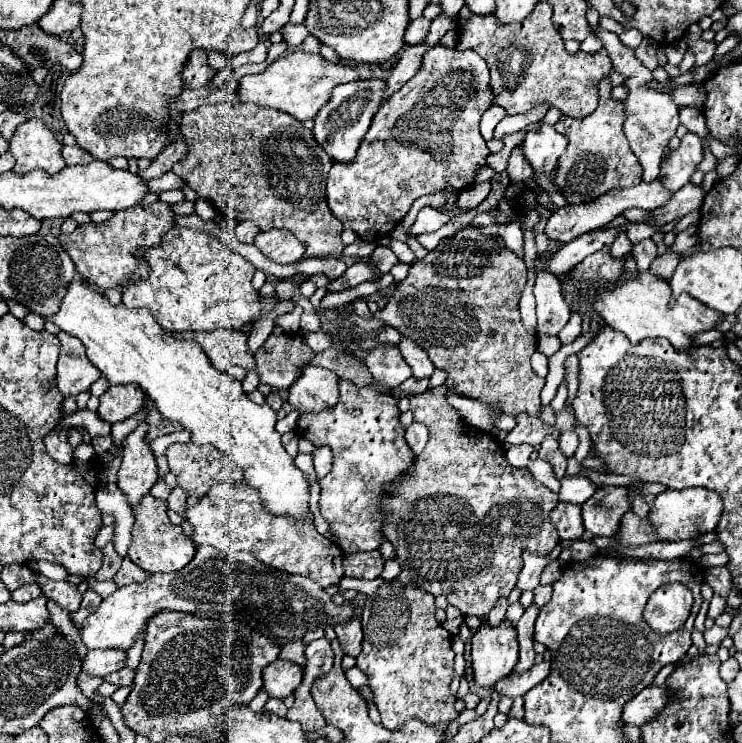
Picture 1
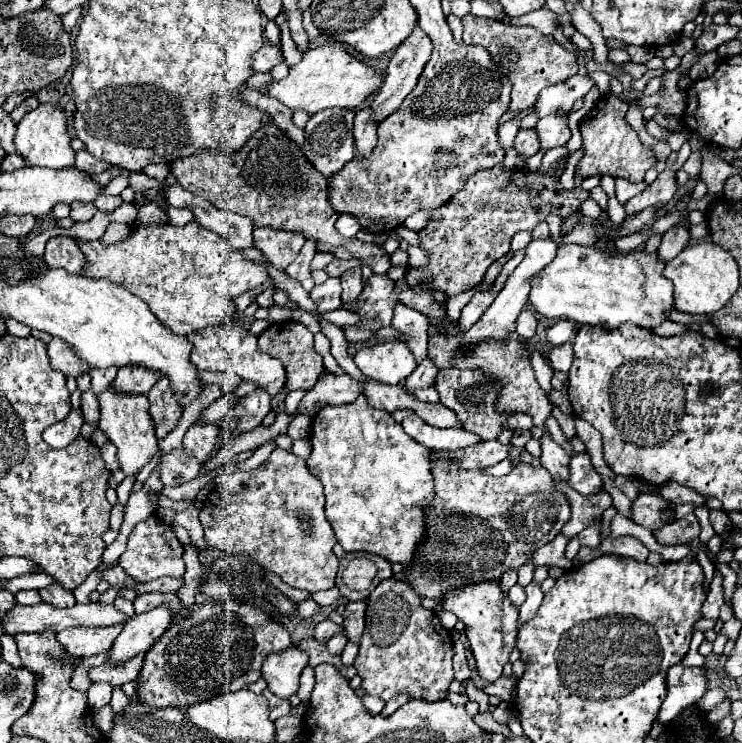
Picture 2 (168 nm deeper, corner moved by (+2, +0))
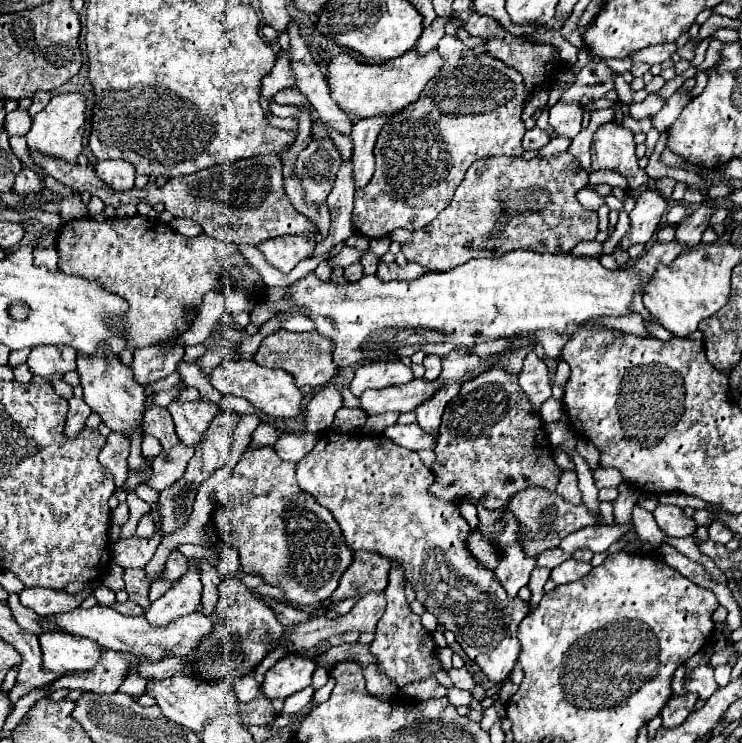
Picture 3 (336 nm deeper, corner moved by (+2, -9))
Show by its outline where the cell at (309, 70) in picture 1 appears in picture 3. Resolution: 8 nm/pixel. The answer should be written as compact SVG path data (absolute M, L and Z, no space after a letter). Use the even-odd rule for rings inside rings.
M415 50L405 52L399 58L393 58L389 62L383 62L379 66L361 64L349 54L339 54L327 64L327 84L331 90L331 98L335 104L349 114L353 120L369 118L375 114L389 114L399 112L401 108L415 102L423 90L423 86L429 82L429 78L443 66L441 56L437 50L431 50L423 58L417 56Z

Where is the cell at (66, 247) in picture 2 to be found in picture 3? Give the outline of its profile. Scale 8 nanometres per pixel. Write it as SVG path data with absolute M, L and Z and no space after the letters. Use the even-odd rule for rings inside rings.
M37 248L33 250L33 256L35 256L35 262L45 266L47 270L57 270L57 262L59 262L59 254L55 248Z

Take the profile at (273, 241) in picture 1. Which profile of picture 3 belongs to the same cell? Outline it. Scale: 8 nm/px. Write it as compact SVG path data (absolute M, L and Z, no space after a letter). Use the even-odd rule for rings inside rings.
M281 236L271 238L269 242L261 242L257 248L263 252L267 262L281 272L291 272L299 260L307 258L317 244L317 238L301 238L301 236Z

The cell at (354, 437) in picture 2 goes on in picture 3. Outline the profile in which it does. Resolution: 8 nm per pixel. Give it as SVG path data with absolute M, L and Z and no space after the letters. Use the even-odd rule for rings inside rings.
M327 430L319 436L315 448L297 464L297 482L301 490L309 492L333 514L341 526L349 550L375 552L403 568L405 578L415 588L417 600L439 620L441 626L455 632L461 648L493 684L501 684L511 674L521 650L517 626L527 616L529 606L519 598L509 598L499 578L471 560L471 554L465 550L469 524L459 512L459 502L443 500L429 492L433 472L421 462L417 452L397 446L385 434L365 436Z

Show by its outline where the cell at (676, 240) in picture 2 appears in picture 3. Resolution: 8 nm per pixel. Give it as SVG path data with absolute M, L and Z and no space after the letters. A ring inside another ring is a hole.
M707 200L707 204L703 204L701 208L697 208L691 216L683 218L683 222L677 226L677 234L675 234L675 242L679 242L681 246L697 246L701 242L701 234L703 230L709 226L709 216L713 212L713 202Z

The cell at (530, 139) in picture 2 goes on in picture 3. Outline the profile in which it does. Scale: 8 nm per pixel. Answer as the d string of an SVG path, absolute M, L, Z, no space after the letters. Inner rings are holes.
M537 126L527 130L525 136L523 136L523 150L529 152L529 150L539 150L543 148L547 142L551 140L551 136L545 132L545 130L539 130Z

